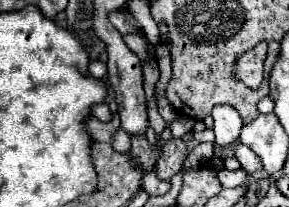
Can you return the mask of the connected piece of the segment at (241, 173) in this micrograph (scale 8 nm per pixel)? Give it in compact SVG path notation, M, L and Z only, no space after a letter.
M222 169L218 173L218 179L224 187L236 187L236 185L242 185L244 179L246 179L246 171L244 169L238 169L238 171L228 171L228 169Z

